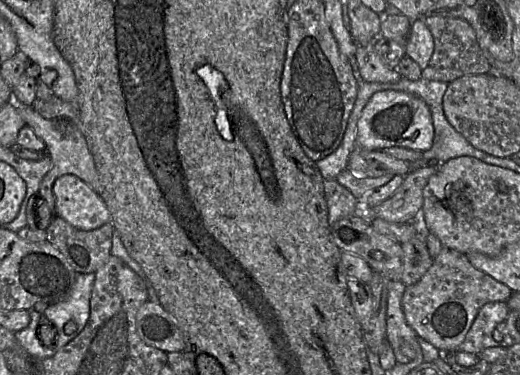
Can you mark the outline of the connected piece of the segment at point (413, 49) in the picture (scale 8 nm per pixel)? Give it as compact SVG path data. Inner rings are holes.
M422 18L412 20L411 30L405 46L406 56L425 69L434 52L432 34Z

